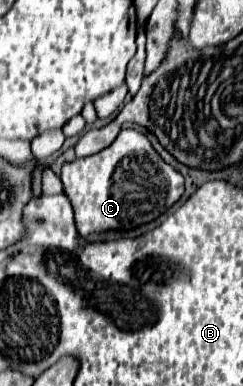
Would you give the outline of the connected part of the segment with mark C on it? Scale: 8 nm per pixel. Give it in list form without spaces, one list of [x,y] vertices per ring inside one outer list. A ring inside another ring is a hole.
[[[133,127],[121,129],[119,135],[115,137],[115,141],[109,147],[105,147],[103,151],[83,157],[83,159],[63,163],[61,181],[65,187],[65,195],[69,197],[73,209],[75,209],[75,225],[77,225],[81,237],[87,237],[89,233],[99,233],[105,229],[131,229],[131,227],[149,223],[149,221],[157,219],[161,213],[165,213],[173,203],[179,201],[179,197],[183,195],[183,185],[185,185],[183,175],[175,167],[167,165],[157,155],[151,141]]]

